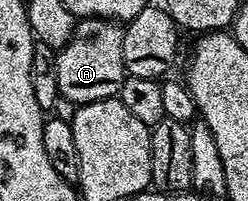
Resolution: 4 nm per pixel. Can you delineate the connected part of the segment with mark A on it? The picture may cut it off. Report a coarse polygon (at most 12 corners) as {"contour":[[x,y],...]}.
{"contour":[[82,18],[56,52],[58,95],[113,100],[127,77],[122,29]]}

